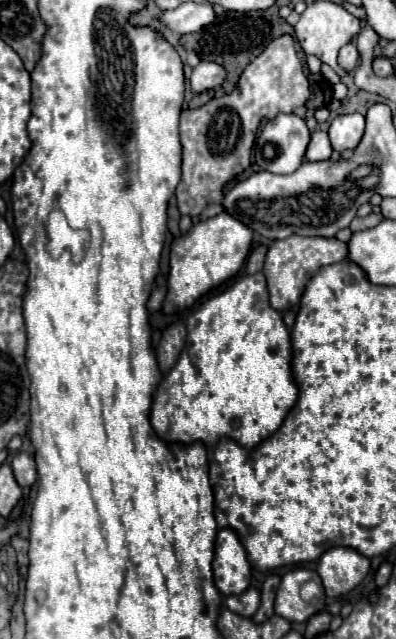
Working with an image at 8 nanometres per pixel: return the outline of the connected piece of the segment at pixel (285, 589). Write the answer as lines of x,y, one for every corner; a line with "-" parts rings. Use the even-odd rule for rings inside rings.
295,569
289,571
277,589
275,597
275,613
285,617
287,621
307,621
311,615
315,615
321,607
317,603
307,603
301,599
301,587
307,581
319,583
319,577
315,571
309,569

